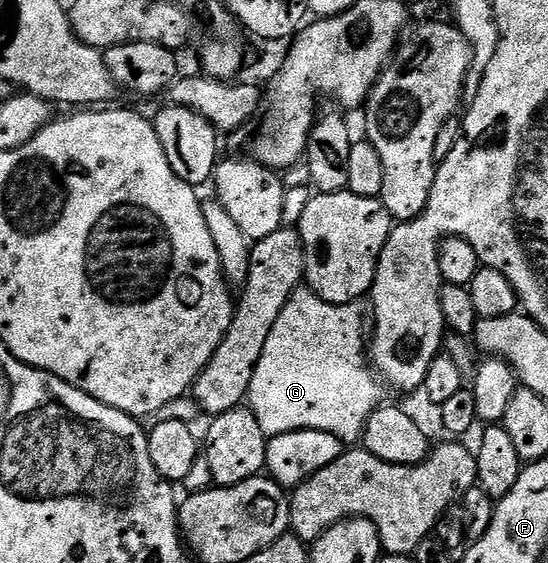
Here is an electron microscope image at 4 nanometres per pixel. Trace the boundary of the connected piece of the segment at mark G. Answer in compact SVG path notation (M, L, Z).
M302 284L292 293L290 300L286 304L286 308L282 308L282 316L278 316L278 320L274 320L274 328L270 328L270 337L266 339L266 348L262 348L262 356L258 356L258 368L254 368L254 376L250 380L250 388L248 389L248 397L246 399L247 409L254 412L254 416L258 420L258 424L262 427L262 432L269 438L274 436L282 436L286 432L298 432L299 430L321 430L322 432L330 432L334 436L338 436L338 440L342 440L345 444L356 444L364 437L364 429L370 420L370 416L385 401L384 390L381 379L378 377L375 369L370 365L370 358L367 353L360 354L357 358L348 358L360 345L366 342L366 326L364 330L364 318L366 322L366 310L360 302L347 302L346 304L330 304L326 300L322 300L314 291Z

